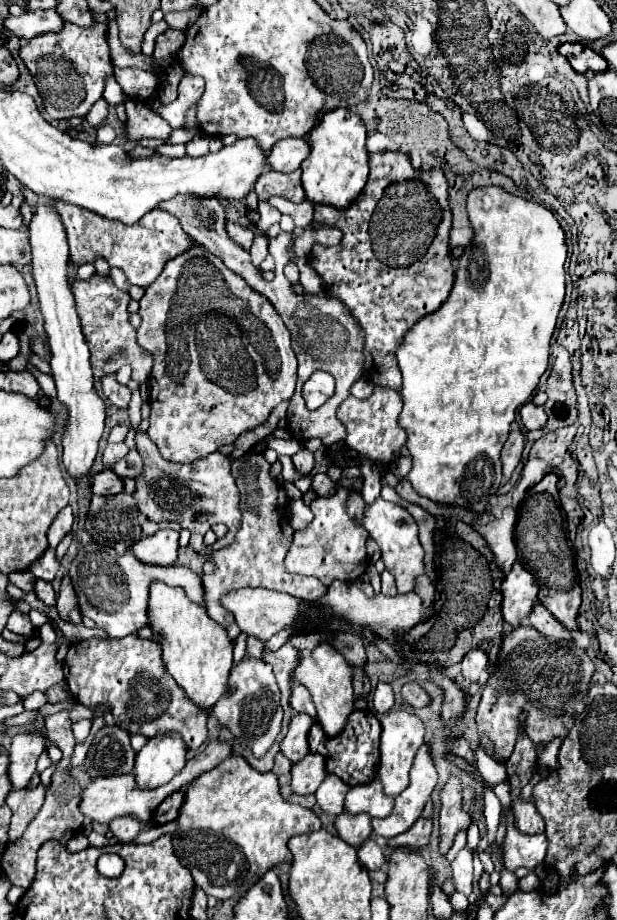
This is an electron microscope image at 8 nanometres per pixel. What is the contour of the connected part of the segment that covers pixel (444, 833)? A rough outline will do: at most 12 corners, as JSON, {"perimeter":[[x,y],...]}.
{"perimeter":[[462,779],[440,791],[440,855],[472,823],[462,811]]}

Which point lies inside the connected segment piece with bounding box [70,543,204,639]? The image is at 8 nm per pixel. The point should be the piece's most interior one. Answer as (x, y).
(112, 589)

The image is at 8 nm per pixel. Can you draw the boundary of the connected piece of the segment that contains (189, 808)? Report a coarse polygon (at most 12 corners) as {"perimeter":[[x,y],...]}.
{"perimeter":[[240,755],[188,785],[174,853],[244,895],[320,829]]}

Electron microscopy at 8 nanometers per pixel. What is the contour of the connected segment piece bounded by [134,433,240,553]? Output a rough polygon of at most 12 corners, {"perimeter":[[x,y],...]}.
{"perimeter":[[146,433],[136,449],[146,463],[134,499],[152,521],[192,533],[224,523],[240,529],[240,493],[230,459],[210,453],[170,463]]}

